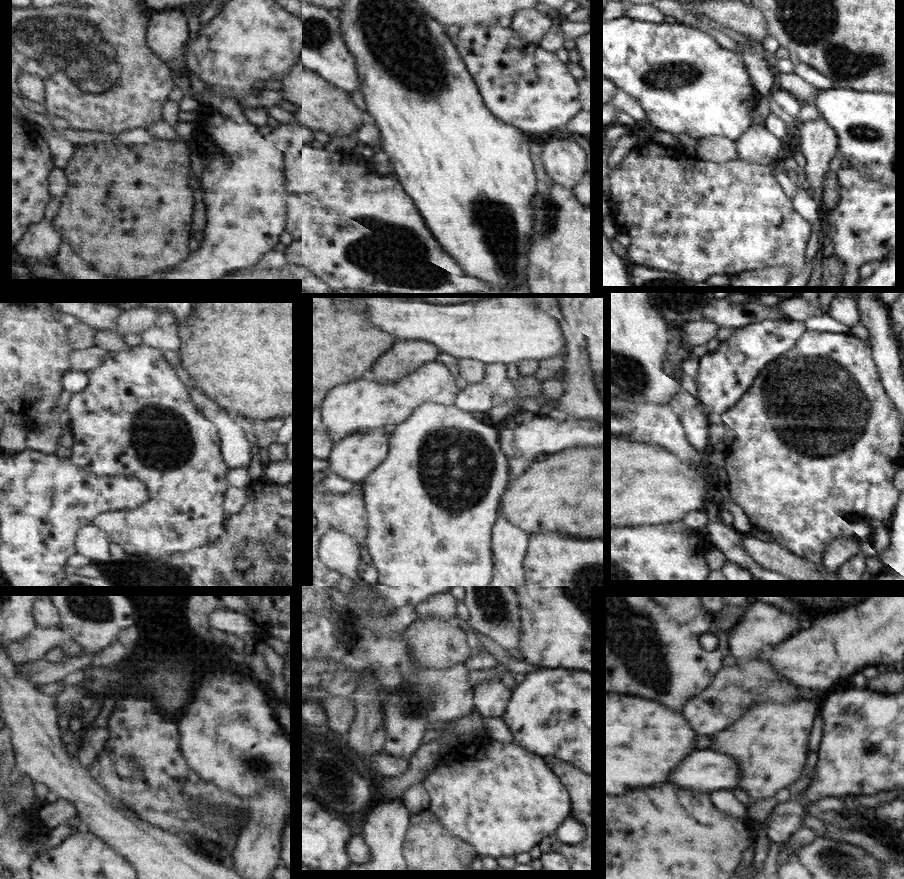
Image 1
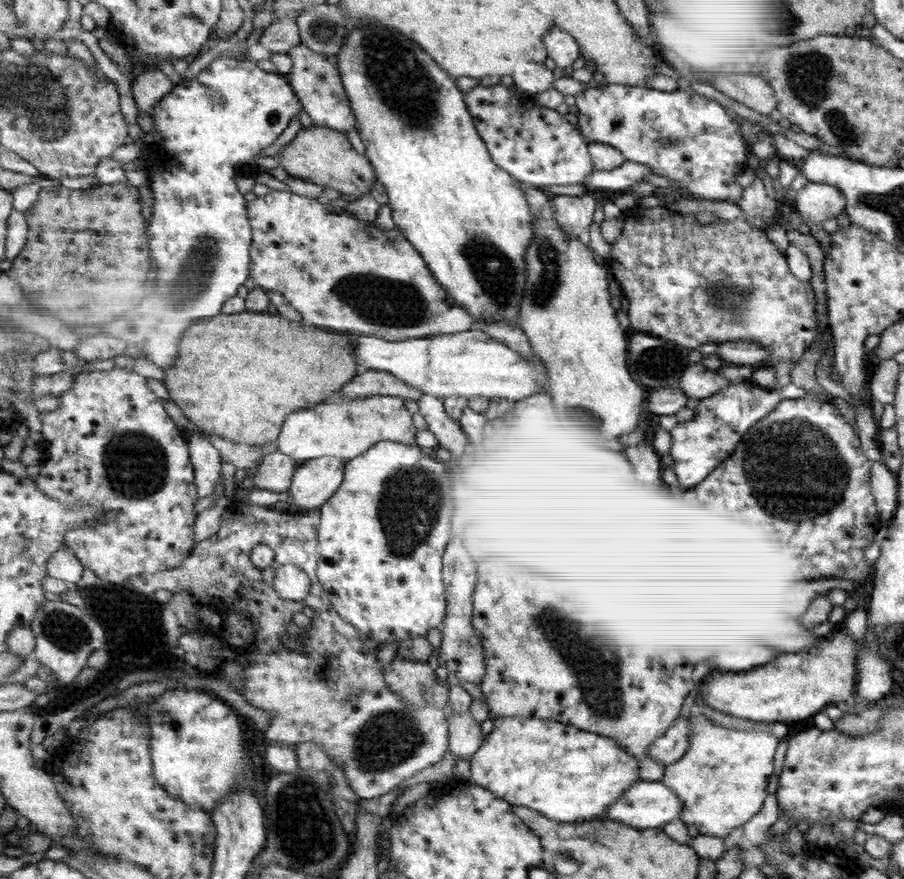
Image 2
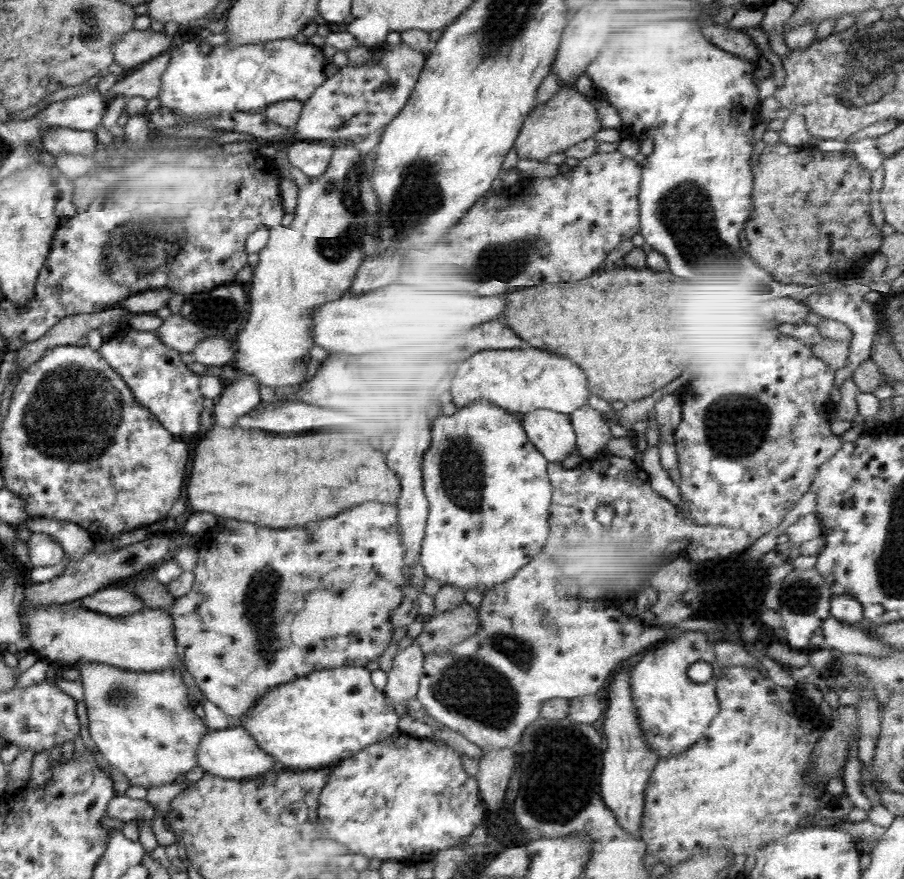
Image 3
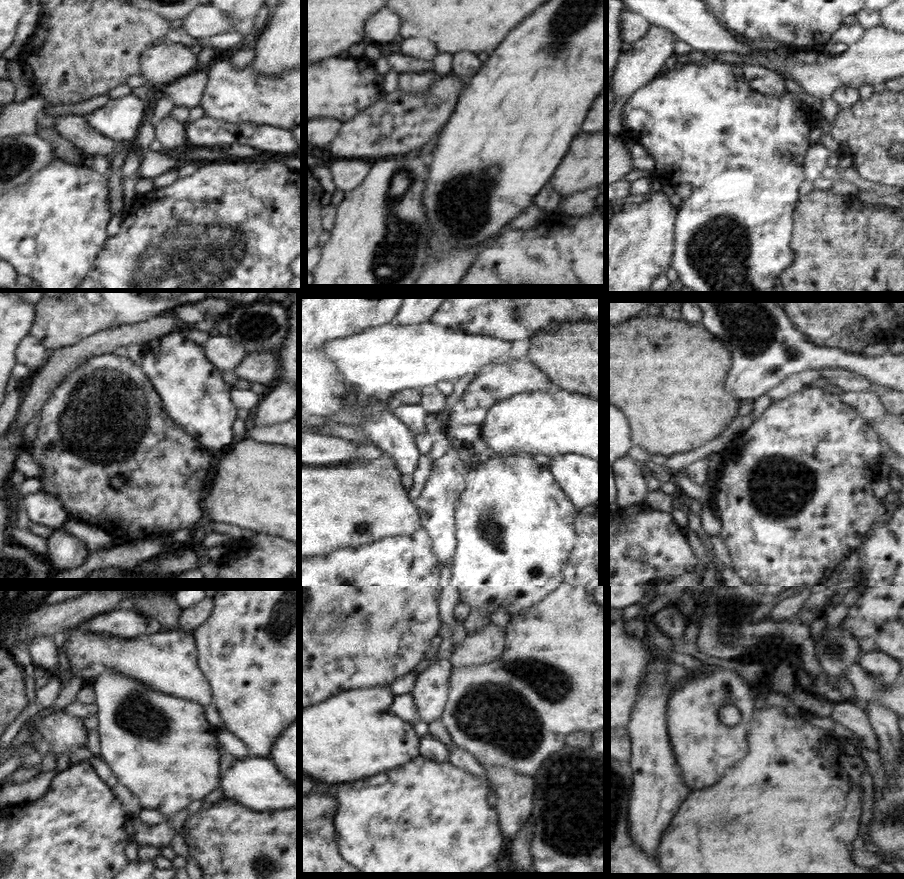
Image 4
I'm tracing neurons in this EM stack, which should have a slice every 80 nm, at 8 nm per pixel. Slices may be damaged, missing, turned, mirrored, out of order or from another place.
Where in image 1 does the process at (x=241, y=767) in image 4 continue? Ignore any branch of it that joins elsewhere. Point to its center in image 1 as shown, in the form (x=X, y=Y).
(x=706, y=770)

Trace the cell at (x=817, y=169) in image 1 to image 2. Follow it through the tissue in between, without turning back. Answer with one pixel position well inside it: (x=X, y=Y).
(x=815, y=203)

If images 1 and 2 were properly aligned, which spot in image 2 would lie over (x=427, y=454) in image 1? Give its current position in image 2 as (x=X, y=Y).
(x=381, y=487)

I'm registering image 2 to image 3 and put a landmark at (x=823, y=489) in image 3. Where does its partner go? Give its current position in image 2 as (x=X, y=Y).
(x=46, y=528)

